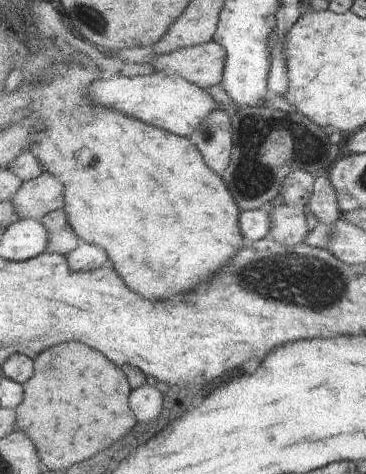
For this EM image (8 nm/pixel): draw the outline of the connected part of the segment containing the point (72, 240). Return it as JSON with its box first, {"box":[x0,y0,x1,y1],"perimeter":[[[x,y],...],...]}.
{"box":[41,210,84,256],"perimeter":[[[63,210],[48,213],[41,222],[48,230],[48,253],[65,256],[76,251],[84,242],[68,223]]]}

